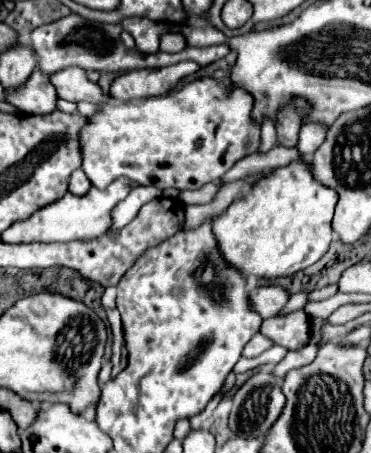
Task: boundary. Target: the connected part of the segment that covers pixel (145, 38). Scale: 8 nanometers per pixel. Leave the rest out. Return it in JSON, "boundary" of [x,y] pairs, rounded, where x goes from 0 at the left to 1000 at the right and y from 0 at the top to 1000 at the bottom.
{"boundary":[[[345,40],[329,49],[334,66],[350,71],[367,88],[367,106],[388,119],[415,119],[426,115],[431,102],[431,79],[458,71],[447,53],[437,49],[410,49],[399,40]]]}

